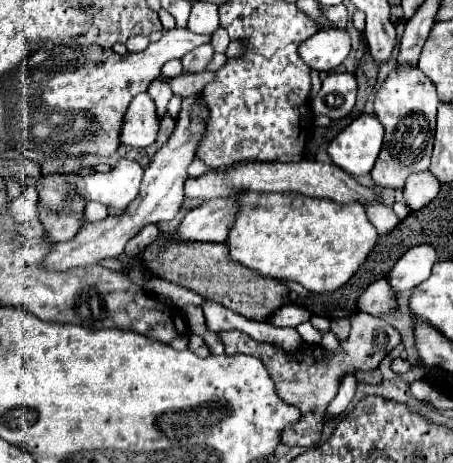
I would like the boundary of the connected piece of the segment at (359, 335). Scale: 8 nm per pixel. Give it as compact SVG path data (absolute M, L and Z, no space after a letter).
M357 312L351 318L351 334L347 342L341 342L341 346L337 350L323 350L321 346L313 346L313 344L305 344L305 348L301 348L301 352L297 352L295 356L285 356L279 348L273 348L271 344L261 344L255 342L251 336L247 336L241 330L227 330L221 332L221 340L225 344L225 352L227 354L251 354L257 356L265 362L273 382L275 382L275 390L277 394L301 408L301 424L293 424L293 428L287 428L281 436L281 442L287 446L313 446L319 438L321 438L321 426L323 426L323 414L327 404L335 398L337 394L337 386L341 376L345 374L353 374L357 370L373 370L379 366L379 362L401 342L401 334L387 324L385 320L365 314L365 312Z

